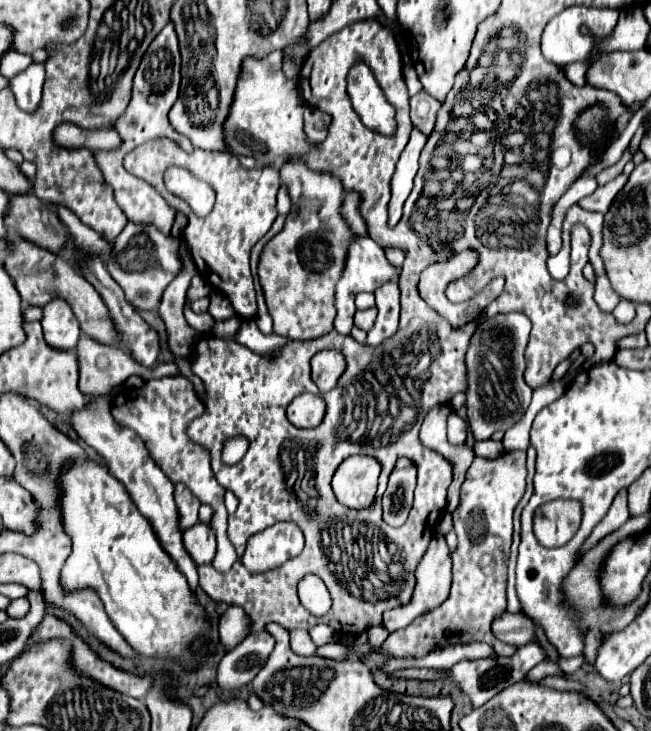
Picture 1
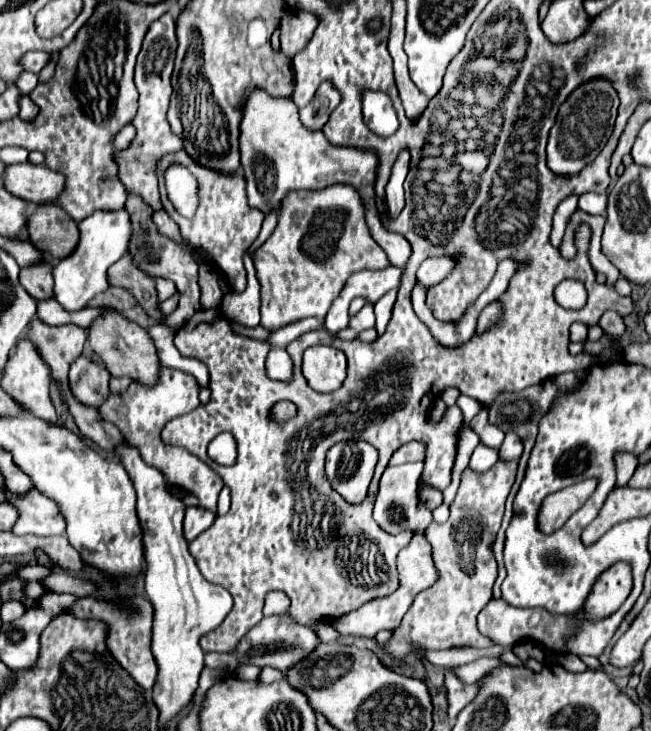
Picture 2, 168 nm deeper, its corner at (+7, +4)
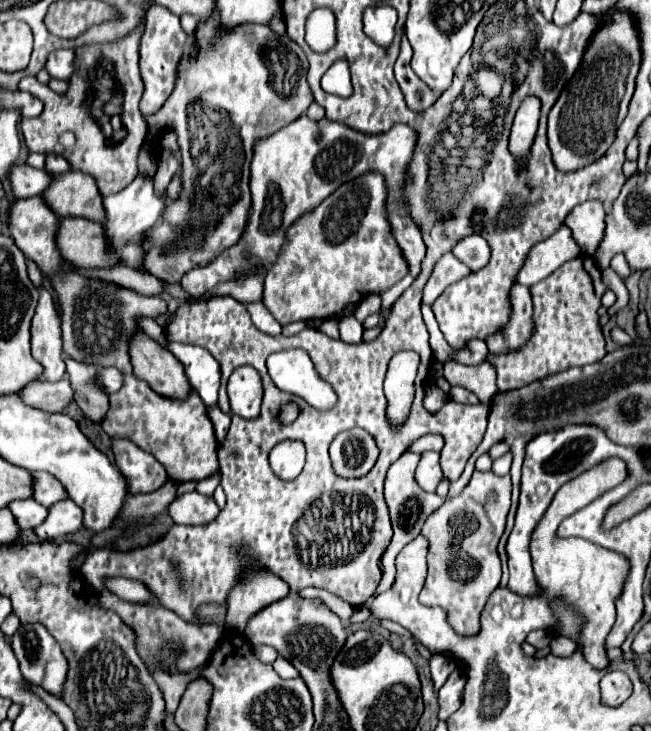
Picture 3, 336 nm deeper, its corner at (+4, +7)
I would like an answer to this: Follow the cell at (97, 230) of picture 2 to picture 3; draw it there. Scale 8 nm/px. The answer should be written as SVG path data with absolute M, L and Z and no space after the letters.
M137 176L127 188L123 188L119 194L107 196L105 202L105 212L107 212L107 222L105 222L105 234L113 246L113 250L121 248L123 242L129 242L131 238L141 236L141 232L149 230L163 214L165 208L165 192L155 192L153 176Z

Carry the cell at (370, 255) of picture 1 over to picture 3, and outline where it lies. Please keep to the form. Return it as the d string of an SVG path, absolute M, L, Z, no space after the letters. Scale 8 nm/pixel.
M341 320L339 322L339 332L341 332L341 340L343 342L361 342L361 334L363 334L363 326L359 322L351 322L351 320Z

